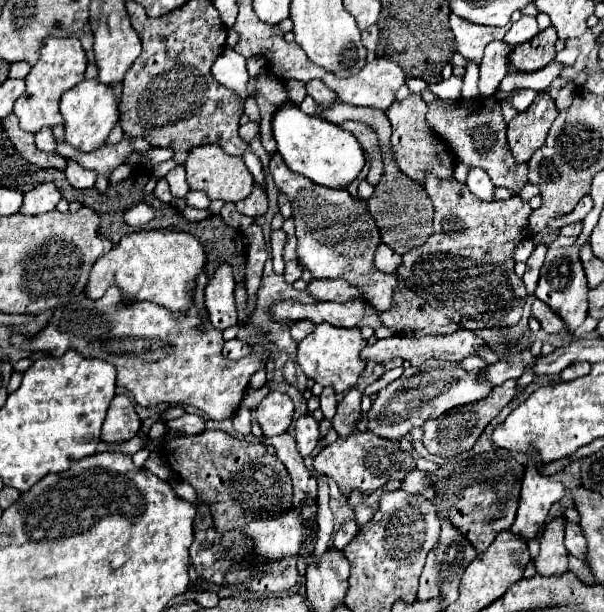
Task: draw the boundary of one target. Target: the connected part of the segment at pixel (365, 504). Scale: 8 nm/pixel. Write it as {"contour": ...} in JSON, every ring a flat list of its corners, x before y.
{"contour":[[379,488,379,490,375,490,375,494,371,494,371,496,361,496,359,492,355,492,355,494,351,494,351,498,347,498,347,504,355,510,355,514,357,514,357,524,359,526,363,526,369,518,373,518,373,514,377,512,377,504,379,504,379,496,383,494,383,488]]}

